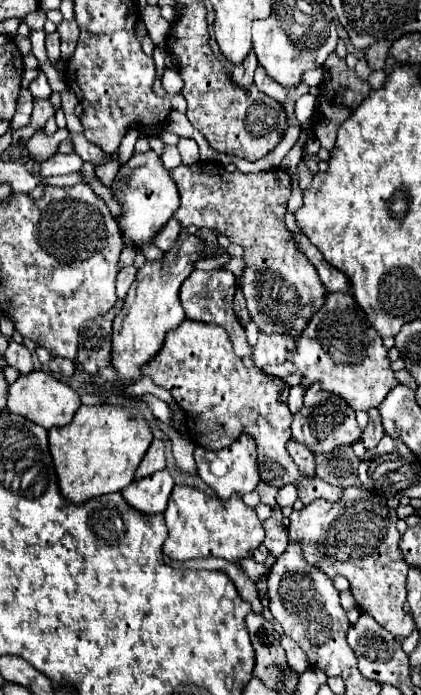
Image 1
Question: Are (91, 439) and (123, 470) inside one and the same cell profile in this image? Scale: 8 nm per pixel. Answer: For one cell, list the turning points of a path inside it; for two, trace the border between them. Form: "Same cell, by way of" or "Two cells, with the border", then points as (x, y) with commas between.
Same cell, by way of (102, 456)

